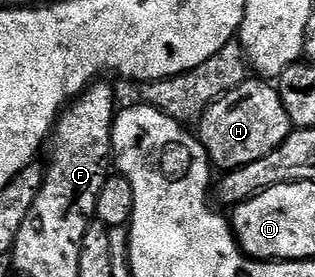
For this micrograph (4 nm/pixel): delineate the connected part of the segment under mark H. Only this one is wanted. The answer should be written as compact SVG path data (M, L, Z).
M247 79L235 87L235 91L223 95L202 115L199 128L199 140L205 154L221 171L238 169L247 163L255 163L255 159L263 159L263 155L271 155L291 131L283 99L265 79Z

